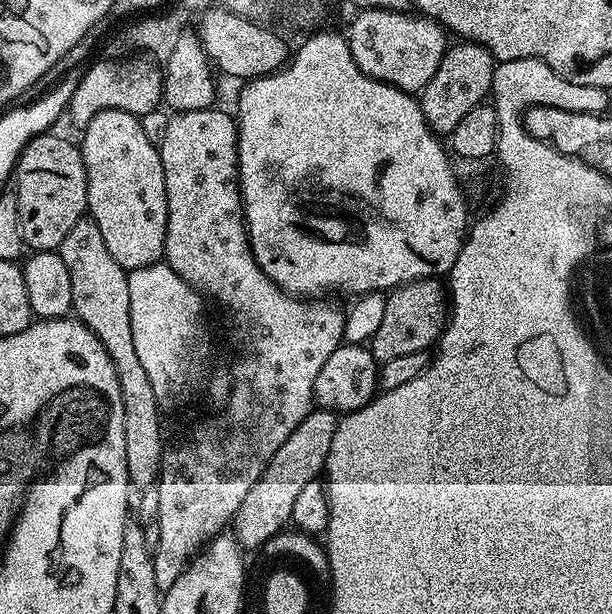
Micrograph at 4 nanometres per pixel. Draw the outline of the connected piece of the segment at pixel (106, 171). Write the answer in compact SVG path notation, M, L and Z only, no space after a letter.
M111 106L107 110L103 110L99 114L88 117L85 128L85 137L79 140L81 149L81 157L85 163L85 173L87 174L87 212L91 219L95 222L95 226L99 226L99 234L103 234L103 242L107 242L107 250L111 254L111 258L115 258L115 262L119 262L119 266L126 270L142 268L143 266L151 266L158 263L165 255L165 227L167 226L167 190L163 182L163 166L161 165L161 154L158 145L151 137L145 133L145 128L132 116L132 111L126 110L121 106Z

